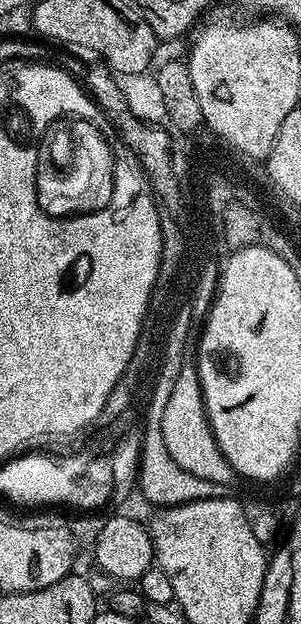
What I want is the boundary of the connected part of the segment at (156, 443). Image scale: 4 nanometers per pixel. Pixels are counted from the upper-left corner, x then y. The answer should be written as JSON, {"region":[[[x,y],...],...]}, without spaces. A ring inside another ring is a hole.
{"region":[[[181,322],[181,330],[173,330],[173,342],[169,342],[169,362],[165,362],[165,374],[161,374],[161,383],[157,393],[147,398],[149,411],[145,414],[145,430],[141,434],[141,457],[137,468],[136,489],[156,508],[182,506],[188,502],[211,500],[212,498],[230,497],[230,487],[214,484],[212,480],[202,480],[200,476],[186,472],[175,464],[171,452],[167,452],[167,443],[163,440],[163,408],[167,408],[167,400],[171,396],[171,388],[175,388],[175,380],[179,376],[179,368],[186,362],[187,339],[185,338],[185,322]]]}

